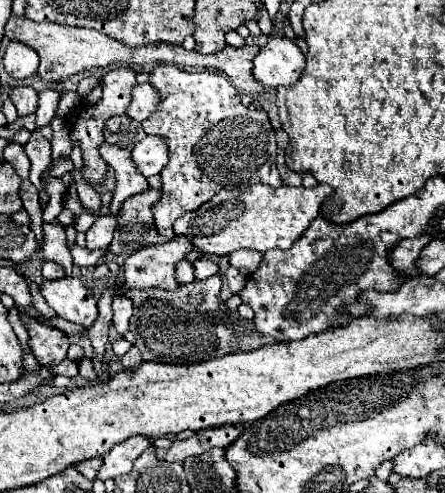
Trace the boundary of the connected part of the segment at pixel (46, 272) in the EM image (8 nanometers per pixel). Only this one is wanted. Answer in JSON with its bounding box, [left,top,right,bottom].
[42,260,64,280]

